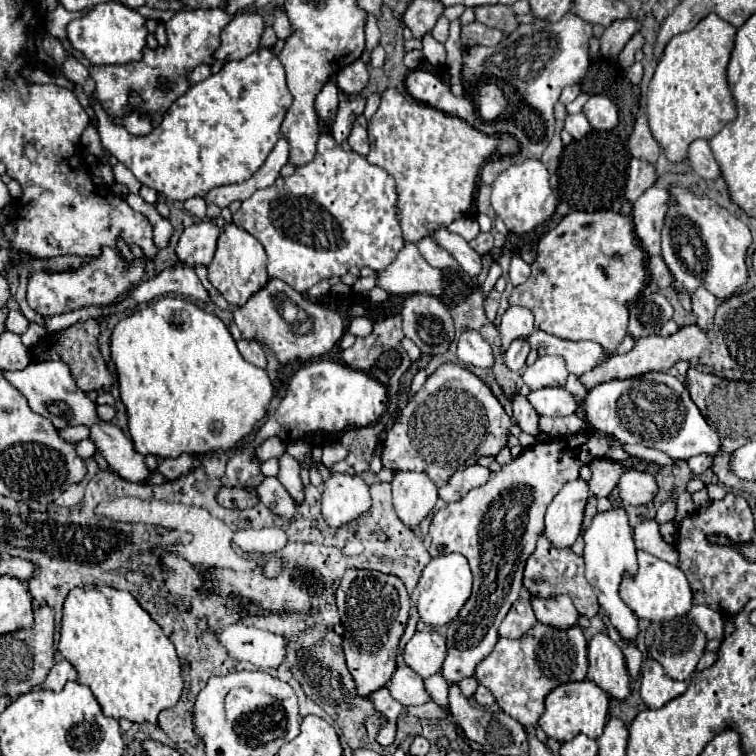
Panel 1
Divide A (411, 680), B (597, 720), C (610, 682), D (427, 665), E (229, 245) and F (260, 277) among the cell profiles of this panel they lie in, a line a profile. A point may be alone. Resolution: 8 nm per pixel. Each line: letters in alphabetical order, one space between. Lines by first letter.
A
B
C
D
E F

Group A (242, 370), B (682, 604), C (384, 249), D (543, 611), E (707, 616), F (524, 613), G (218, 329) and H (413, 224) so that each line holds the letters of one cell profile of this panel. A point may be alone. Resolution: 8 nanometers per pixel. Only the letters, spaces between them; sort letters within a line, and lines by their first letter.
A G
B
C
D
E
F
H

